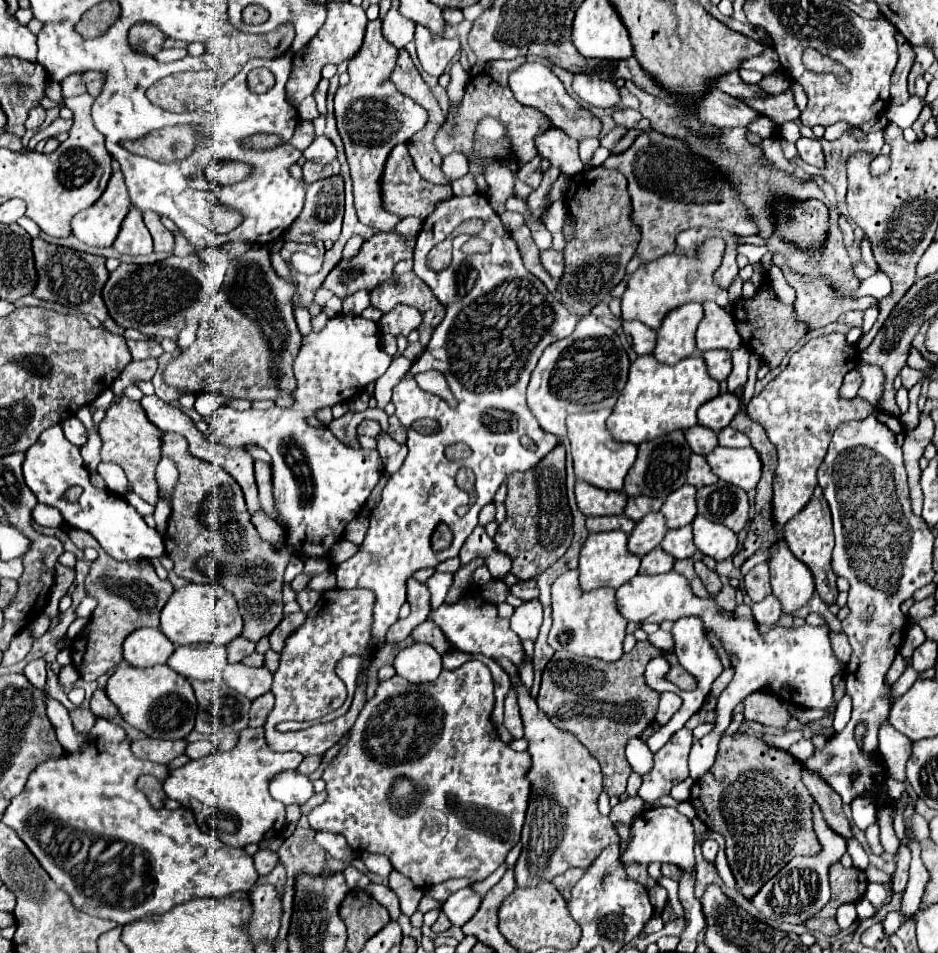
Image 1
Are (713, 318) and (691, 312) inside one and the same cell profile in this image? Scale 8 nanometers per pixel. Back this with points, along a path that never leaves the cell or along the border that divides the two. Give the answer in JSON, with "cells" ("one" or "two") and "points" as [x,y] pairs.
{"cells":"two","points":[[698,351],[695,336],[701,318],[704,318],[704,310],[702,304]]}

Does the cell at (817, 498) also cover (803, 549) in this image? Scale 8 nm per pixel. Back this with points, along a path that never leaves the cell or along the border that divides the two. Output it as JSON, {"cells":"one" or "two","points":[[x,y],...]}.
{"cells":"one","points":[[800,536]]}

